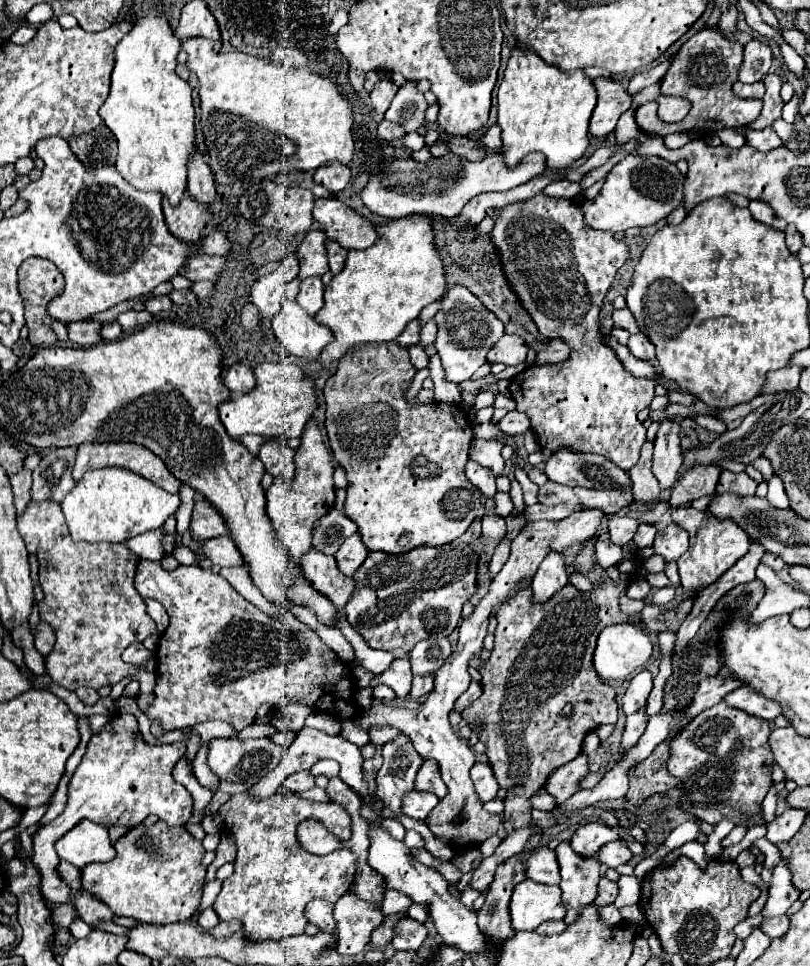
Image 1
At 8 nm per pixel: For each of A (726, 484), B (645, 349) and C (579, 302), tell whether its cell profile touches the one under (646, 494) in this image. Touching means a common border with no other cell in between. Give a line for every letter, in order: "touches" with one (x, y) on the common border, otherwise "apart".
A: apart
B: apart
C: touches (639, 456)

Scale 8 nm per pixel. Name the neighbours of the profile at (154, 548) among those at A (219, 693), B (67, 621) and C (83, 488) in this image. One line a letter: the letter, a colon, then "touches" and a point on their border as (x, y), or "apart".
A: touches (150, 560)
B: touches (132, 551)
C: touches (143, 532)

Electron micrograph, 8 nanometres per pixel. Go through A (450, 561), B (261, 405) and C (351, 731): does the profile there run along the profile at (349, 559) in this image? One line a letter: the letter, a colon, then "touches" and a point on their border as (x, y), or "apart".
A: touches (360, 564)
B: apart
C: apart

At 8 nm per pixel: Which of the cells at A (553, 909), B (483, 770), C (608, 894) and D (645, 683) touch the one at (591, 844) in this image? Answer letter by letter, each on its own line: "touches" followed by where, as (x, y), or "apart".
A: apart
B: apart
C: apart
D: apart

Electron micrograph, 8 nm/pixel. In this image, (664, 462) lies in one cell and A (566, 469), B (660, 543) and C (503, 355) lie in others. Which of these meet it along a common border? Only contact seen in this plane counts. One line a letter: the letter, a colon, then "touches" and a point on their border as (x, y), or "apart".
A: apart
B: apart
C: apart

